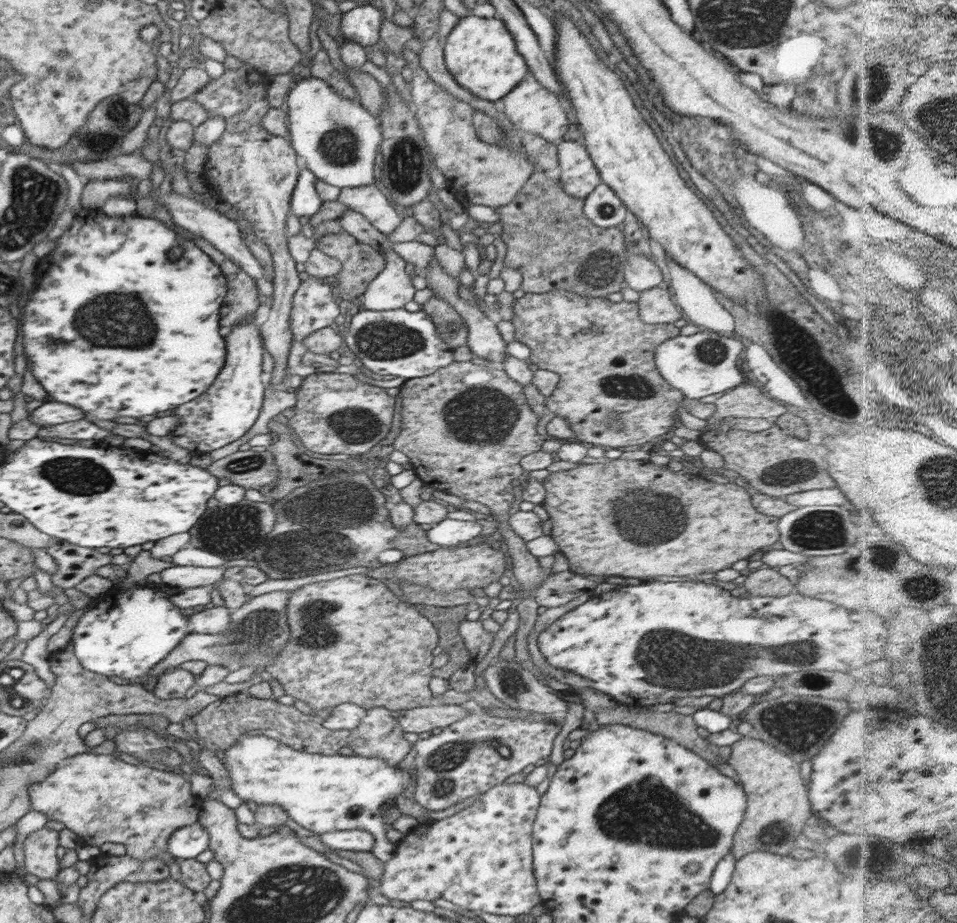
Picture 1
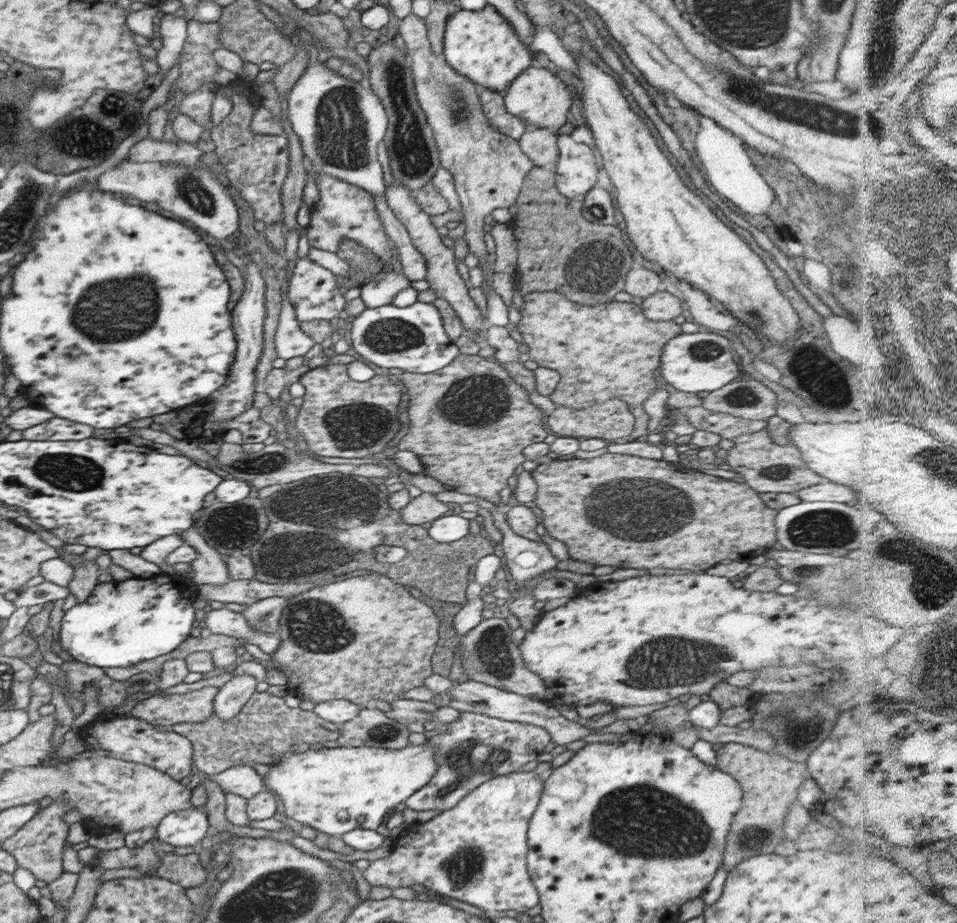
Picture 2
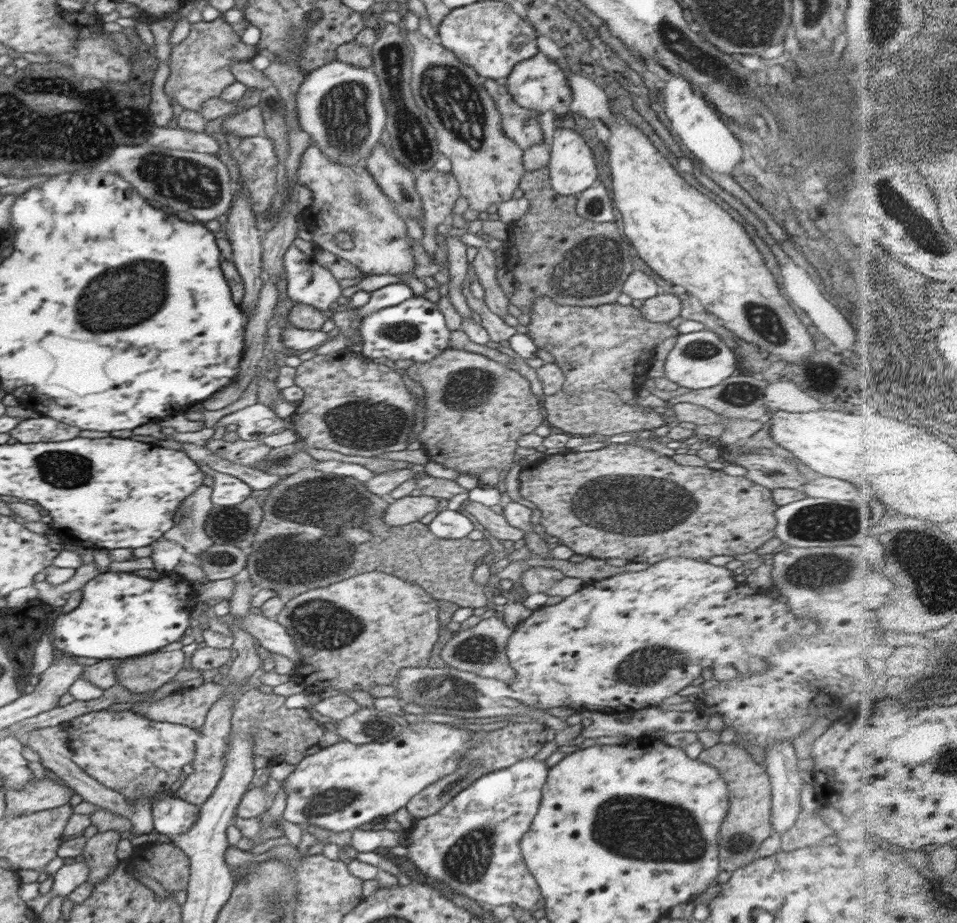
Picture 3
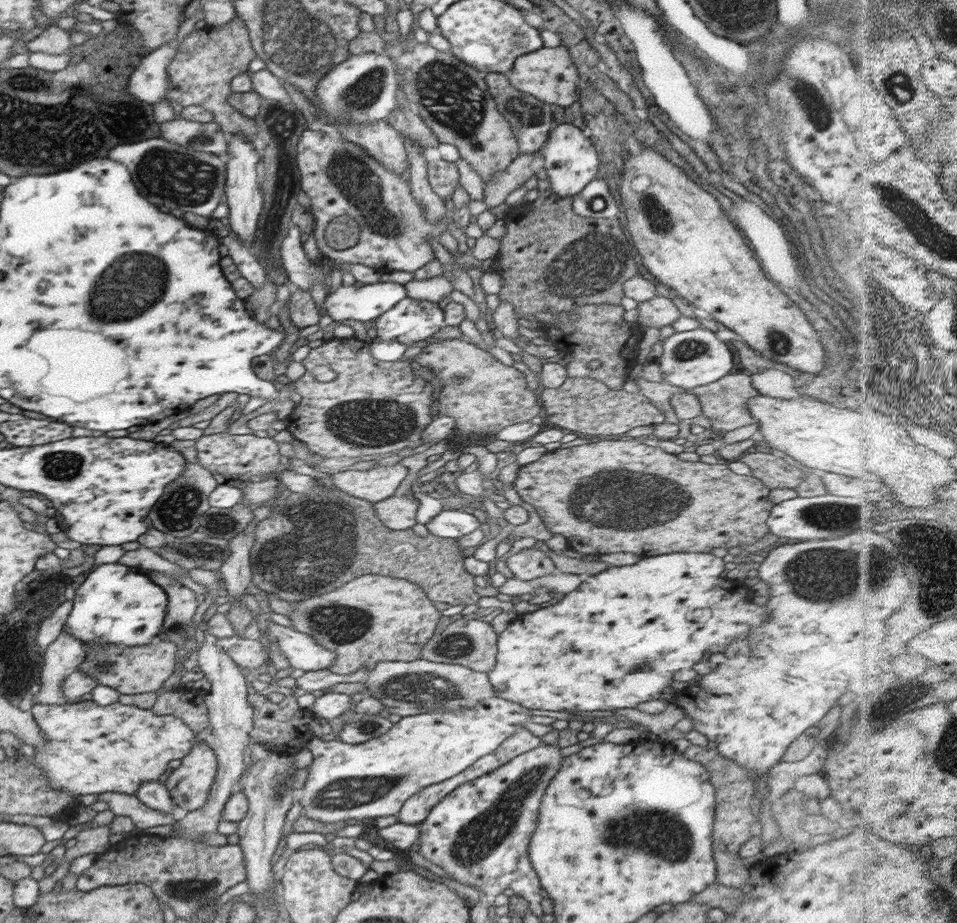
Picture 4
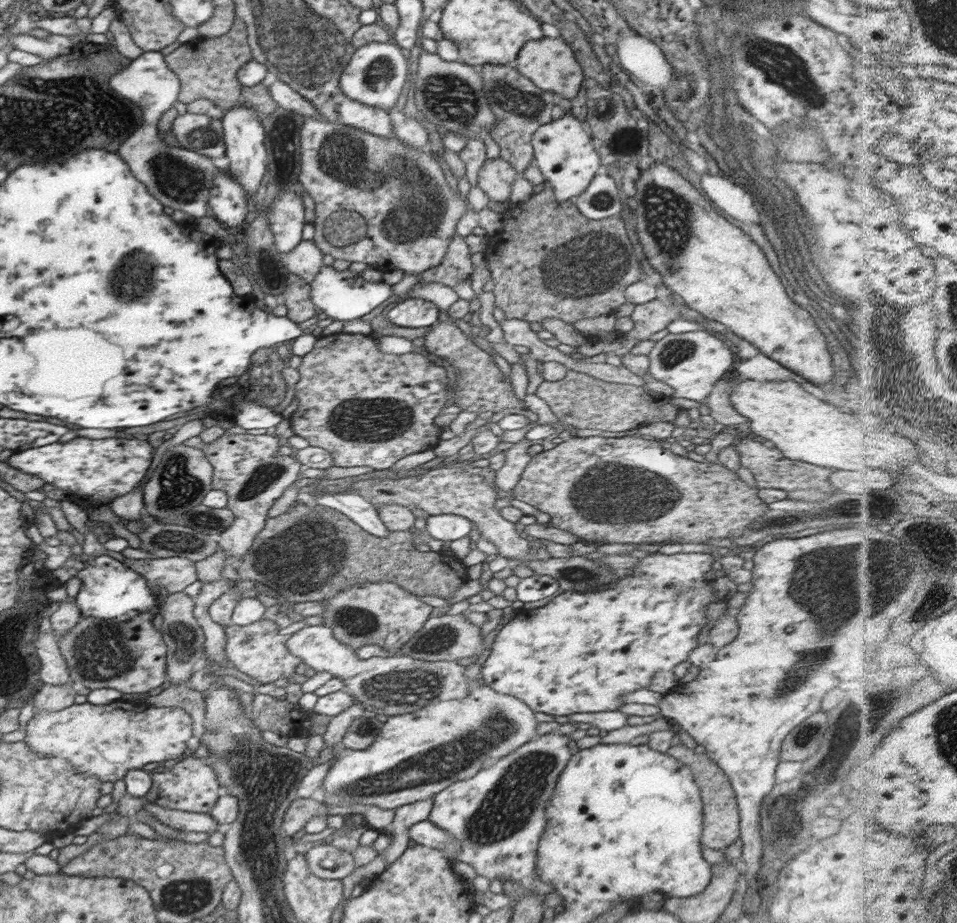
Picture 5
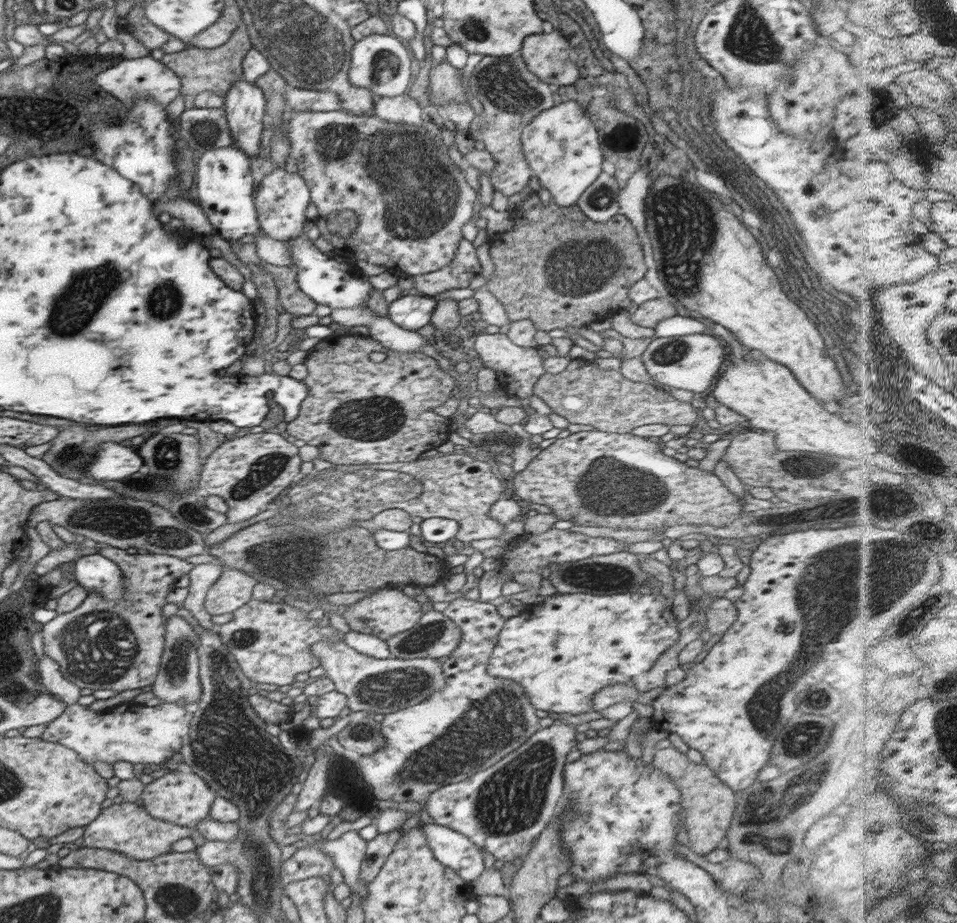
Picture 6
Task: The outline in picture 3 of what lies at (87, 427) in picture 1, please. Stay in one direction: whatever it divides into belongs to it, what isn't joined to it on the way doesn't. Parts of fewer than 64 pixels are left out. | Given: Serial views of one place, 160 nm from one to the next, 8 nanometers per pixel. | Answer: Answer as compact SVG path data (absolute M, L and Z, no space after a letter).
M32 416L20 421L8 433L14 442L30 444L72 440L80 437L82 429L68 426L57 420L52 420L52 418L46 418L46 416L44 418Z

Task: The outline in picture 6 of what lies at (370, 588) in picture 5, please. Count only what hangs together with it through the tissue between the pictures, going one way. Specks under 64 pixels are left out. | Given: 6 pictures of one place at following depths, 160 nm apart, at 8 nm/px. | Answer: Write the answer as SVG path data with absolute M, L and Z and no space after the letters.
M391 587L348 605L344 613L341 614L351 631L370 634L385 641L400 632L414 628L422 615L420 602Z

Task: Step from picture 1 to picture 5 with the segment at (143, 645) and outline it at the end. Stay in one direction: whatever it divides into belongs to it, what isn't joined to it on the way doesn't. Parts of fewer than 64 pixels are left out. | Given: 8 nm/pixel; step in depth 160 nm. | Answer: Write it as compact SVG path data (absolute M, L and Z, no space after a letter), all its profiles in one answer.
M110 556L92 558L92 563L85 563L84 569L78 572L76 578L82 582L80 592L75 598L81 616L95 616L102 620L125 623L141 612L148 611L154 616L159 613L157 596L152 594L146 578Z

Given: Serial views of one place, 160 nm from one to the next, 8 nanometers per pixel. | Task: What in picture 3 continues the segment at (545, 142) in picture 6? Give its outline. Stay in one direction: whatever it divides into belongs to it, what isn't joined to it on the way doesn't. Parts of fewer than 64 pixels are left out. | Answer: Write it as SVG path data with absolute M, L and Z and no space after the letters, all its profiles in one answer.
M561 127L554 131L553 137L548 164L552 189L561 196L573 196L597 184L594 153L583 133Z

